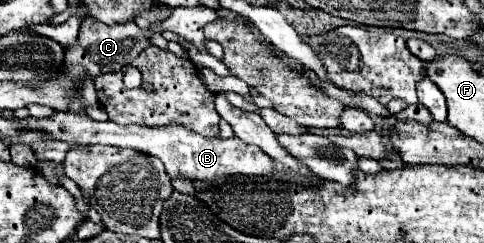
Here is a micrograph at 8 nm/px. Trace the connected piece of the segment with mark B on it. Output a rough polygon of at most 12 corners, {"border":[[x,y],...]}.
{"border":[[54,112],[24,118],[56,140],[132,148],[170,180],[218,184],[270,176],[274,160],[238,136],[182,124],[94,122]]}

